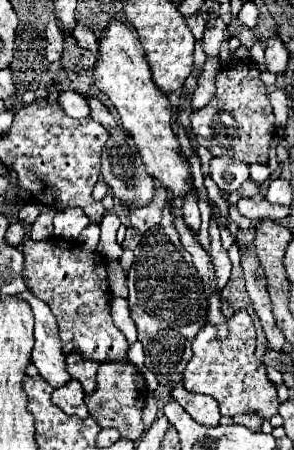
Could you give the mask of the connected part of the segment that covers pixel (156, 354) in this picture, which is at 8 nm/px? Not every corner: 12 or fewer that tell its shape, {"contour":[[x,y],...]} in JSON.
{"contour":[[171,217],[127,275],[145,367],[177,387],[207,293]]}

